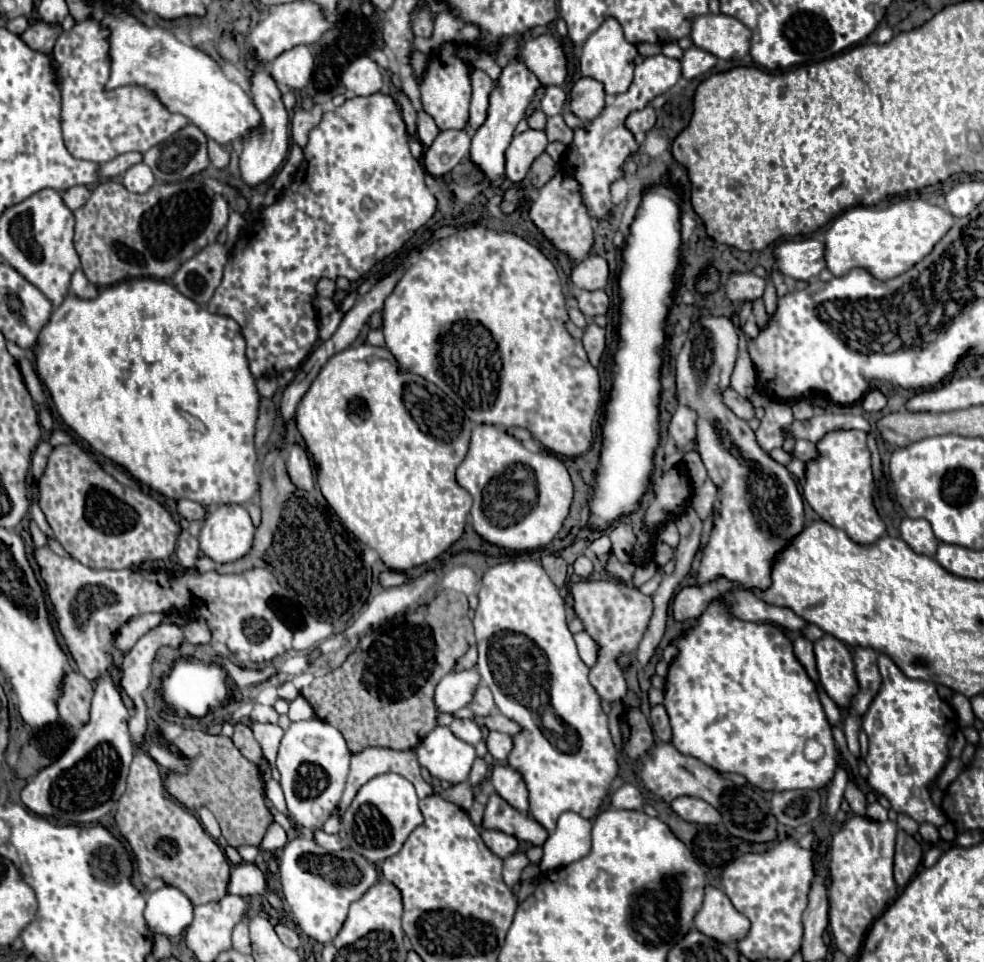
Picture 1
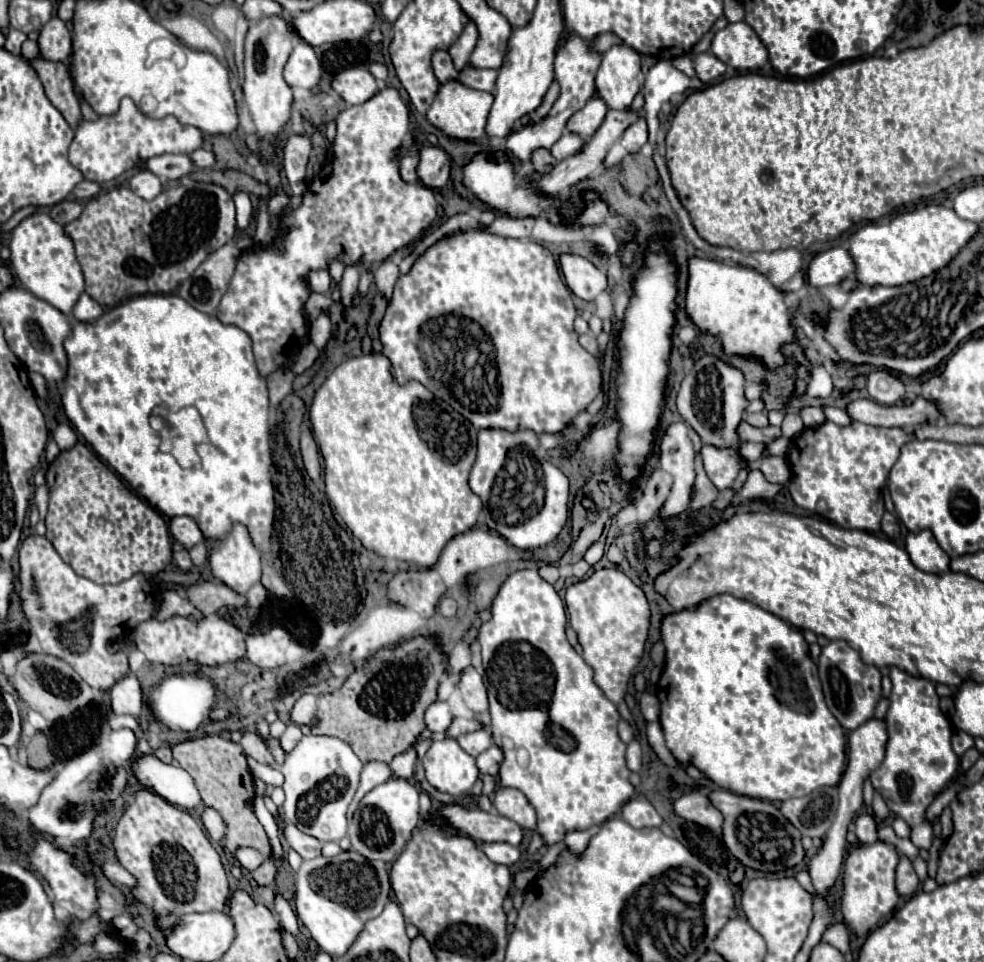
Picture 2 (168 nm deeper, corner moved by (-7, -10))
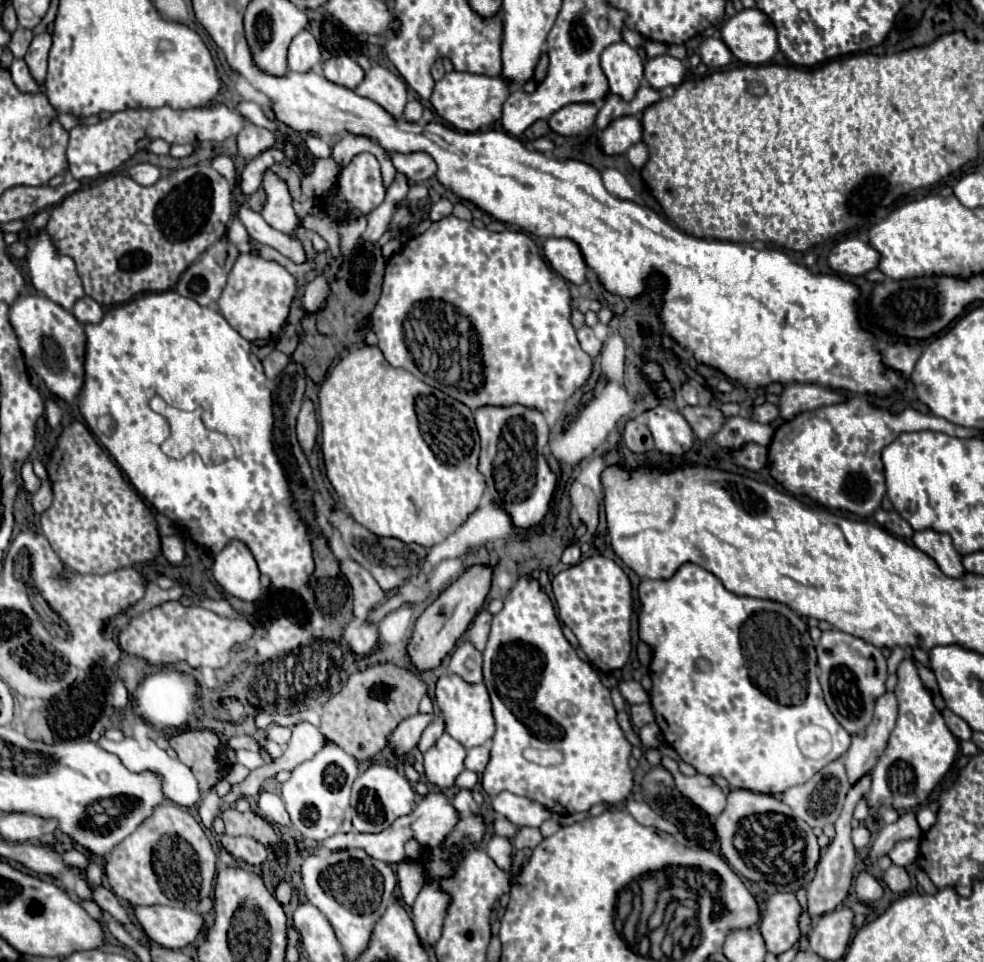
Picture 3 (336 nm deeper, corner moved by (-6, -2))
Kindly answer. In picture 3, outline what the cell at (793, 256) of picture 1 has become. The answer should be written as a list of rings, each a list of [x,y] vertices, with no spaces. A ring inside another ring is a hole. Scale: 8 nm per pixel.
[[[845,239],[831,249],[827,263],[835,273],[857,277],[875,269],[879,255],[875,255],[875,251],[871,251],[871,247],[859,239]]]

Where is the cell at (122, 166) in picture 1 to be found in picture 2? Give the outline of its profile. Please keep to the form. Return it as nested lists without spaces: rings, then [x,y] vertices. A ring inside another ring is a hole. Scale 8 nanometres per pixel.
[[[84,179],[84,181],[80,181],[80,183],[74,187],[74,191],[72,191],[70,197],[78,199],[78,201],[88,201],[88,199],[94,197],[98,191],[100,191],[100,185],[98,185],[98,183]]]

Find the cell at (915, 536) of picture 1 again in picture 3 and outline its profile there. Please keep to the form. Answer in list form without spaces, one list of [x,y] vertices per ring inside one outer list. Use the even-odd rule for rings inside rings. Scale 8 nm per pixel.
[[[933,529],[917,531],[913,535],[913,543],[917,549],[921,549],[925,555],[935,559],[939,569],[949,577],[961,577],[965,573],[961,565],[961,555],[955,551],[951,537],[945,533],[937,533]]]

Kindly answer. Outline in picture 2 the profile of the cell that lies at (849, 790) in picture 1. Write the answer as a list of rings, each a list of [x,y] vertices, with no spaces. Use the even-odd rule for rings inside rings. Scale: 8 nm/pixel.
[[[858,815],[856,817],[856,837],[860,843],[876,843],[878,835],[876,835],[876,821],[872,815]]]

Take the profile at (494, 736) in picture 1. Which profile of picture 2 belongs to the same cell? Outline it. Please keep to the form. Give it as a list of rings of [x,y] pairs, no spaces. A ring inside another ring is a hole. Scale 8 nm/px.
[[[492,745],[490,749],[486,749],[484,753],[480,753],[478,757],[476,757],[476,767],[478,767],[478,771],[480,773],[488,773],[488,775],[498,775],[498,767],[500,767],[500,763],[502,763],[502,751],[500,751],[500,747],[496,747],[496,745]]]

